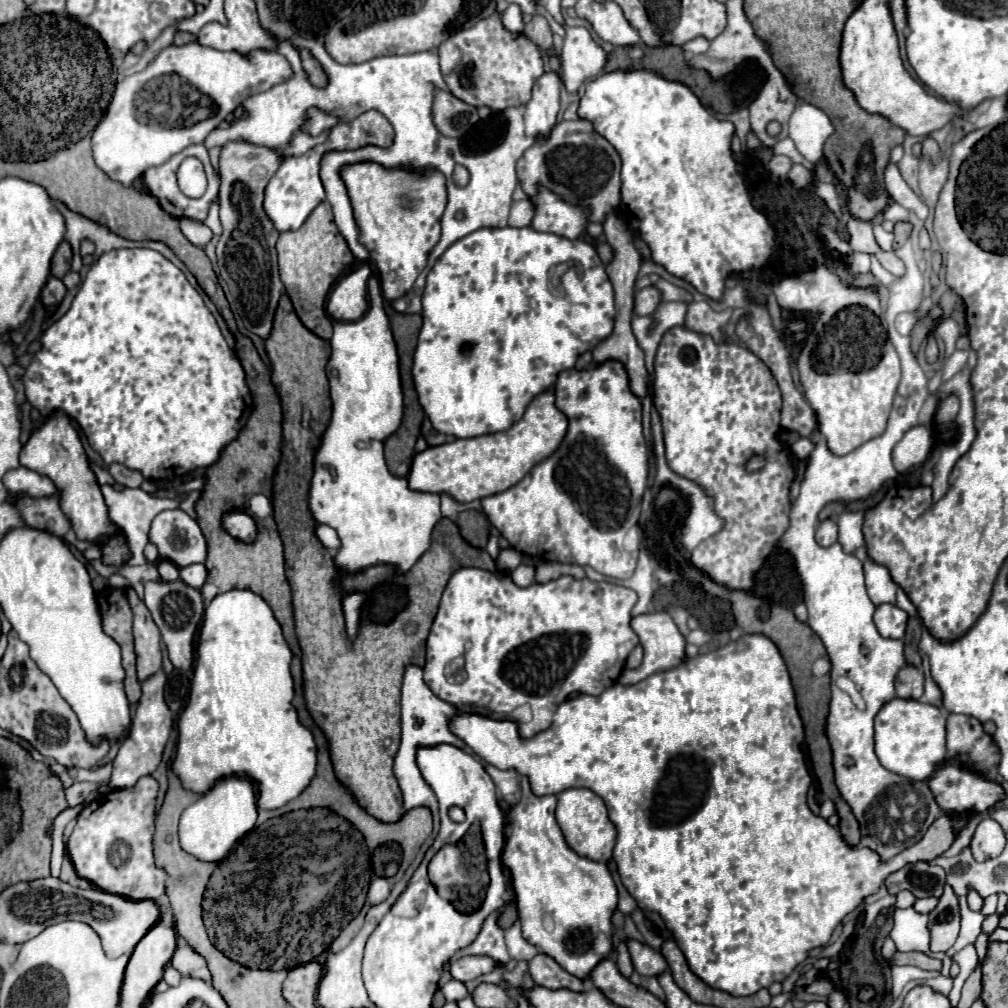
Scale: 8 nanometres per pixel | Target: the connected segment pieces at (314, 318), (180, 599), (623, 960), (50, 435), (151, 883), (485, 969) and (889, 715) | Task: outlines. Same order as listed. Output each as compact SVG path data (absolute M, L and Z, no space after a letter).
M320 202L308 220L298 228L290 232L282 232L278 238L278 266L280 266L280 280L286 288L286 294L290 296L294 310L302 324L316 332L316 336L330 340L332 336L332 320L326 316L324 304L326 294L334 282L334 278L350 268L354 262L354 256L350 248L346 246L346 240L340 236L334 218L332 208L328 202Z
M160 580L160 582L148 582L144 594L146 594L144 604L148 606L156 626L160 628L162 640L168 648L170 662L178 670L190 670L194 664L194 636L196 636L196 630L198 630L198 626L202 622L202 614L204 614L200 590L190 588L182 580L176 580L176 582Z
M620 940L620 944L618 944L618 948L616 948L616 952L618 952L618 960L616 960L616 964L618 964L618 970L628 978L632 972L634 972L634 968L632 968L632 962L630 962L630 956L628 956L628 948L626 948L626 940Z
M62 412L52 414L42 428L38 428L28 444L20 452L20 464L26 468L32 468L40 474L46 474L52 478L56 488L60 490L60 508L68 516L78 540L88 542L100 542L102 550L102 564L106 566L122 566L130 560L130 548L124 540L124 534L112 524L108 516L108 508L104 502L104 496L100 492L100 486L96 482L96 474L90 468L88 456L82 448L82 442L76 434L76 430L70 426L68 416Z
M152 776L138 780L134 788L112 790L84 806L78 824L66 842L66 854L76 874L98 890L128 900L158 900L164 894L166 872L156 868L152 854L158 782Z
M464 956L460 960L456 960L450 968L452 976L460 982L468 982L468 980L474 980L478 978L480 974L488 974L496 968L498 964L488 958L488 956Z
M894 698L876 716L876 756L884 768L910 780L928 780L948 758L946 716L940 708Z

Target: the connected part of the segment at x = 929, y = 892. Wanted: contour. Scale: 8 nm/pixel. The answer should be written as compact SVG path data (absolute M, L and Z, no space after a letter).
M928 862L908 864L886 878L886 888L890 894L898 894L900 890L910 890L916 898L942 896L946 886L946 872L940 866L932 866Z

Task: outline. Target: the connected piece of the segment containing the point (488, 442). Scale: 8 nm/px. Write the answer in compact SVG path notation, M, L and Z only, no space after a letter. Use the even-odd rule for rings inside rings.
M542 392L528 404L522 420L504 432L457 438L448 444L432 446L416 454L408 474L410 488L418 492L450 494L458 502L480 500L512 488L538 462L546 460L566 436L568 418L556 408L554 400L554 392Z

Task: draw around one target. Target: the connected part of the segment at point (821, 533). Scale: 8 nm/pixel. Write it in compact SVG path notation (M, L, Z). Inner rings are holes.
M828 518L828 520L822 520L818 524L818 530L816 530L816 540L820 546L830 546L838 540L838 524L836 520Z

